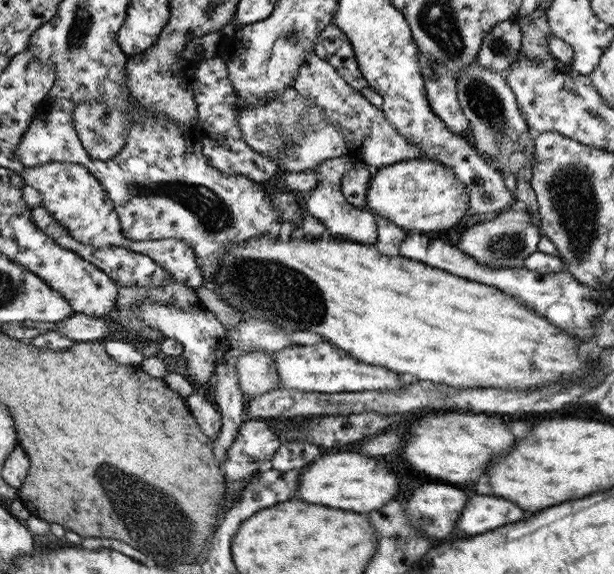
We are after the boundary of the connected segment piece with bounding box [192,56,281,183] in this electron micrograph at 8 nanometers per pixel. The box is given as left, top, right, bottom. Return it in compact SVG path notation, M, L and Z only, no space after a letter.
M224 56L209 58L198 62L194 74L192 93L198 105L200 124L195 129L203 154L211 160L211 165L218 167L224 174L243 174L258 183L264 183L276 177L281 171L270 157L255 152L250 145L242 140L237 120L237 100L239 96L228 80L228 71Z

